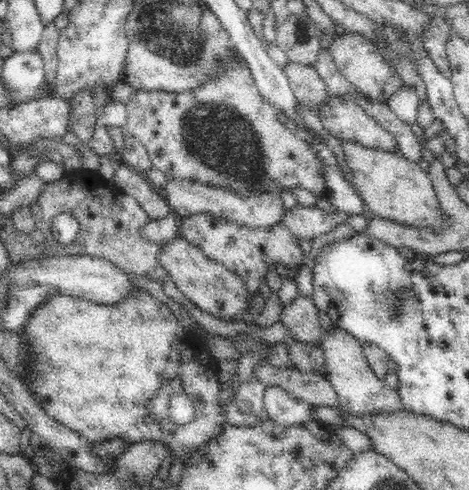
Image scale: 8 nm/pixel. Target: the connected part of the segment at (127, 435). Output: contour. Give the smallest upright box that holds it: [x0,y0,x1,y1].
[21,293,227,460]

